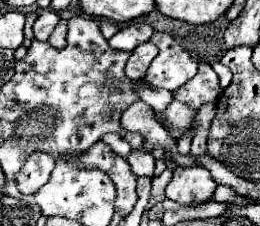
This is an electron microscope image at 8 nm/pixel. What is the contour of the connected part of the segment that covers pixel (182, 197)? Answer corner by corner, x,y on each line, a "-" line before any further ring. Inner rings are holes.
202,166
174,170
172,182
166,186
166,198
184,204
184,206
198,206
210,202
216,190
216,182
210,178
210,172

